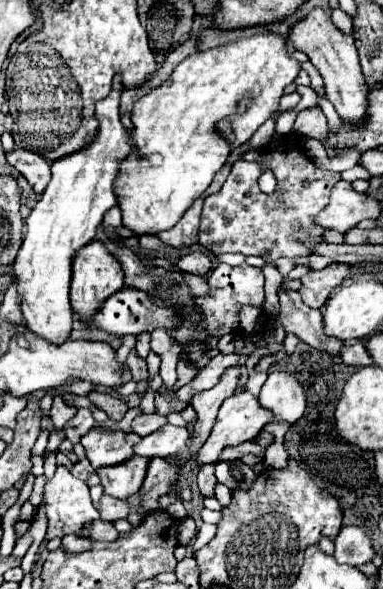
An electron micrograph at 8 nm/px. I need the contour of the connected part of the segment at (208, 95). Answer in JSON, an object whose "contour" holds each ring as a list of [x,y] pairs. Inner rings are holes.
{"contour":[[[268,30],[250,38],[238,38],[234,42],[190,54],[174,68],[166,82],[136,100],[132,108],[134,154],[120,166],[118,182],[114,184],[114,192],[118,192],[118,206],[122,210],[122,224],[126,228],[138,236],[158,234],[160,230],[170,230],[182,218],[192,202],[210,186],[228,154],[236,146],[244,144],[270,118],[270,114],[278,110],[282,90],[292,84],[302,70],[302,64],[292,58],[292,52],[294,48],[290,48],[288,40],[278,32]],[[246,92],[254,94],[252,106],[244,114],[236,114],[236,104]],[[222,118],[230,118],[232,130],[236,132],[236,142],[232,146],[214,132],[214,124]]]}

